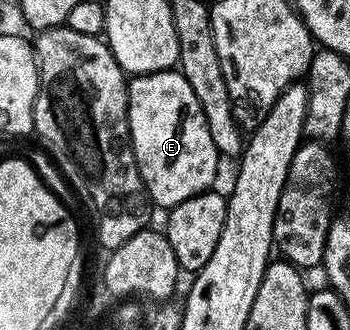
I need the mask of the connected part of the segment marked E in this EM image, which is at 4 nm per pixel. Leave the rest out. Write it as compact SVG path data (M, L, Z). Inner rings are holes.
M178 70L135 76L129 81L126 93L130 141L134 147L134 157L146 187L146 194L151 201L157 207L159 204L163 210L169 210L180 202L188 202L188 198L207 191L213 185L210 183L218 176L220 157L212 142L212 134L208 134L204 110L200 110L200 102L196 102L196 93L192 91L192 86L188 86L188 78L184 78Z

